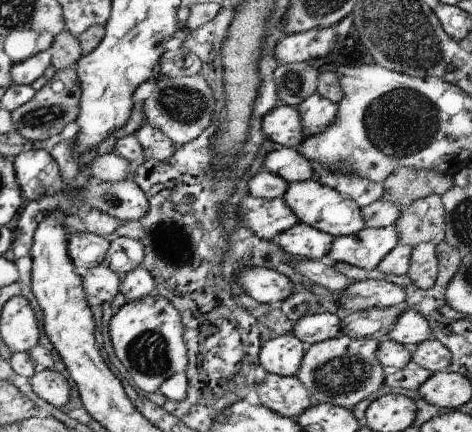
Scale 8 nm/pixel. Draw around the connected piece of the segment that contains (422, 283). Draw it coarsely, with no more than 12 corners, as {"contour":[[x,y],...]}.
{"contour":[[438,246],[414,247],[407,276],[422,289],[438,278]]}

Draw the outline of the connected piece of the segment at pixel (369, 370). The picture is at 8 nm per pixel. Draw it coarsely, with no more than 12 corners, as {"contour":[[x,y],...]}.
{"contour":[[380,341],[307,346],[296,377],[315,403],[353,411],[382,388]]}

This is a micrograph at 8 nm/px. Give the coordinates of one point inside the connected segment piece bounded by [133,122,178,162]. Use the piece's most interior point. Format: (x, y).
(156, 145)

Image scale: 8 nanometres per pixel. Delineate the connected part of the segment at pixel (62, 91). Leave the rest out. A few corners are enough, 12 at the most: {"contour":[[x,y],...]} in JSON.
{"contour":[[75,67],[58,69],[11,112],[30,142],[77,120],[82,87]]}

